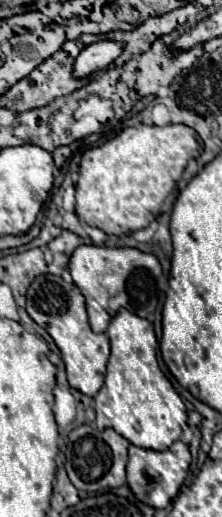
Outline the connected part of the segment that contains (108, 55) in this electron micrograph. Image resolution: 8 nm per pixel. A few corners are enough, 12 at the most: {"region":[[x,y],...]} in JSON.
{"region":[[98,40],[82,50],[74,70],[88,76],[122,54],[116,40]]}

